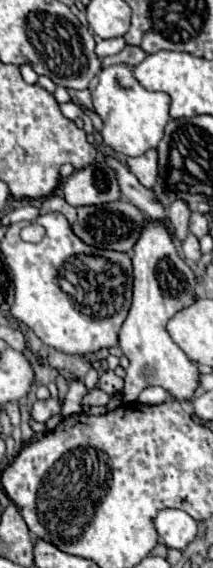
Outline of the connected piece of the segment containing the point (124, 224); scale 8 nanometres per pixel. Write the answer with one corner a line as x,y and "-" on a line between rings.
50,195
44,199
40,213
52,213
52,211
60,211
64,213
64,217
70,221
74,233
86,241
88,245
94,245
96,249
112,249
112,251
132,251
132,247
136,245
142,229
148,225
148,215
142,213
136,205
132,205
130,201
112,201
106,205
96,205
96,207
72,207
64,201
64,197
60,195

